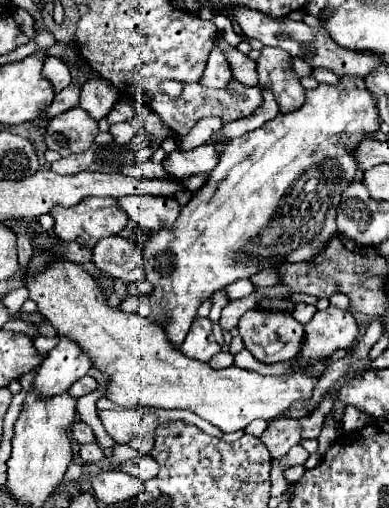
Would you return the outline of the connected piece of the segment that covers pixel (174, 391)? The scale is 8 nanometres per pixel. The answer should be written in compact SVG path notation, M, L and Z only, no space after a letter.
M63 259L53 261L53 263L51 263L43 273L39 273L37 277L27 277L27 289L29 289L29 299L33 299L33 301L37 303L39 313L59 331L59 335L69 335L69 339L77 339L77 343L81 343L81 347L85 347L85 351L89 351L89 355L93 355L93 365L95 365L99 371L107 371L107 375L111 377L111 383L109 383L109 387L107 387L107 399L111 399L113 403L117 403L117 405L121 405L121 407L129 407L129 409L133 409L133 407L187 409L187 411L193 411L193 413L197 413L199 417L211 421L211 423L217 425L223 433L233 433L233 431L245 429L245 427L247 427L251 421L255 421L255 419L263 419L263 421L271 423L271 421L275 421L275 419L279 419L279 417L285 417L285 413L289 411L291 403L295 403L295 401L309 401L309 399L311 399L317 381L319 381L319 377L323 375L323 373L313 375L311 371L289 371L289 373L285 373L285 375L281 375L281 377L269 377L269 375L265 377L265 375L259 375L259 373L255 373L255 371L239 369L239 367L235 367L235 365L231 365L231 367L227 367L227 369L213 369L209 363L201 363L201 361L197 361L197 359L189 359L189 357L183 355L179 349L175 349L173 343L169 343L165 331L163 331L161 327L157 327L153 321L145 319L145 317L139 317L137 313L123 313L123 311L119 311L119 309L111 309L111 307L107 305L107 301L101 299L101 295L97 295L97 283L93 283L93 277L91 277L81 265L71 263L71 261L63 261Z

